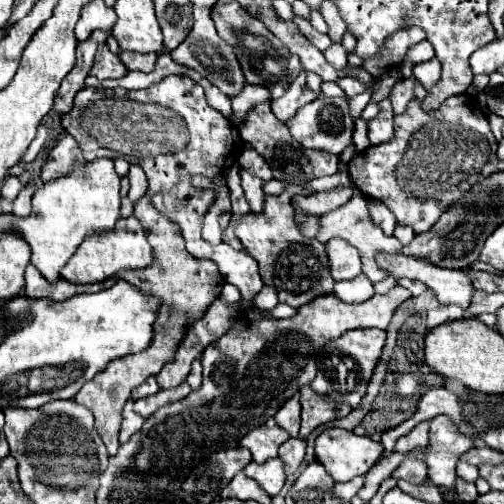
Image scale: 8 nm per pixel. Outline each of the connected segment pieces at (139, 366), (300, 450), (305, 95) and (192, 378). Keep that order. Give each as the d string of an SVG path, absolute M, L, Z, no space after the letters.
M142 195L136 205L134 205L134 215L142 221L148 243L152 243L154 249L154 259L158 259L152 267L146 271L124 271L116 275L116 279L124 279L136 289L140 289L146 295L158 297L160 299L160 309L158 309L158 319L154 323L154 339L150 341L150 347L142 353L126 355L122 359L110 361L104 371L100 371L90 383L86 383L74 397L76 403L88 407L94 413L96 419L96 431L102 437L108 455L116 455L118 451L118 431L120 431L120 421L122 421L122 407L130 397L130 391L144 383L150 375L156 375L172 357L174 351L184 337L184 325L190 319L198 319L204 315L206 307L220 295L224 279L218 271L218 267L208 261L208 259L194 259L182 239L182 231L176 223L168 221L152 203L150 195Z
M290 437L286 443L280 445L280 459L286 465L286 475L292 475L298 469L298 465L304 459L304 451L306 451L306 441L300 437L296 439Z
M302 71L302 73L298 75L298 79L294 79L294 81L290 83L288 91L286 91L280 99L272 101L272 113L274 113L282 123L286 123L288 119L292 119L292 117L296 115L296 111L298 111L302 105L306 105L306 103L310 103L310 101L314 101L314 93L310 93L310 89L306 87L306 73Z
M196 359L196 361L192 363L192 371L190 371L190 375L188 375L186 381L190 383L192 389L196 389L196 387L200 385L200 381L202 381L202 365L200 365L200 359Z

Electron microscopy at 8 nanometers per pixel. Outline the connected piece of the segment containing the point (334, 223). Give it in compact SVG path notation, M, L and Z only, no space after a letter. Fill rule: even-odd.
M358 189L354 191L352 199L350 199L346 205L342 205L342 207L338 207L338 209L334 209L334 211L322 215L320 223L322 223L322 231L320 231L320 235L318 235L316 239L318 239L320 243L328 243L332 237L342 237L342 239L346 239L348 243L352 243L352 245L360 251L360 257L362 257L362 273L364 273L372 283L382 281L384 277L388 277L388 271L382 271L382 269L378 267L374 255L376 255L376 253L390 253L390 255L402 253L402 243L400 243L396 237L386 237L386 235L382 233L382 229L372 223L370 215L368 215L368 201L366 201L366 197L364 197Z

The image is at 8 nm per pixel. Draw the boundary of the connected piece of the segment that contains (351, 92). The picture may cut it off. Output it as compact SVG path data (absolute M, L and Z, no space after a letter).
M353 77L340 78L336 82L344 90L347 99L351 99L364 91L363 83Z

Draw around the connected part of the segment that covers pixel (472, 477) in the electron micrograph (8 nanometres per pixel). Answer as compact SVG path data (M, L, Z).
M458 463L458 477L468 483L474 483L478 479L478 467L468 463Z

